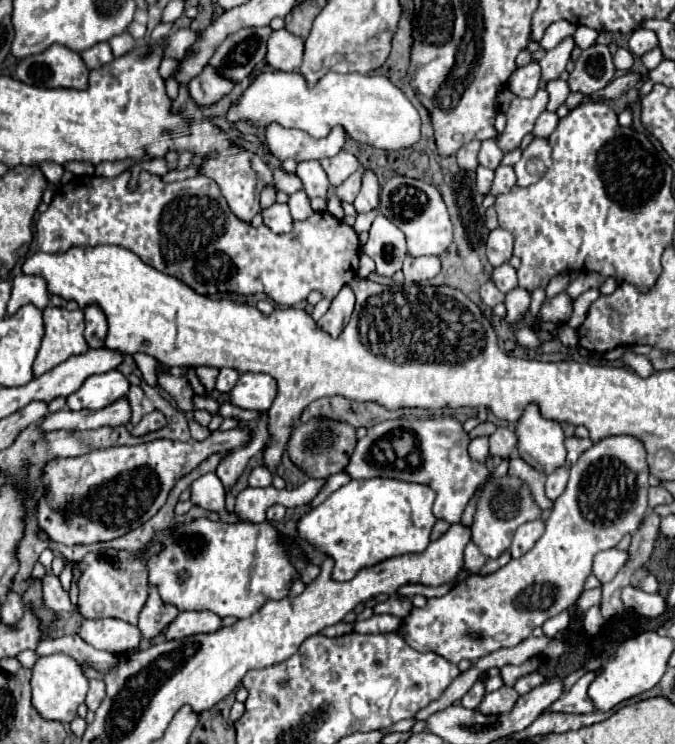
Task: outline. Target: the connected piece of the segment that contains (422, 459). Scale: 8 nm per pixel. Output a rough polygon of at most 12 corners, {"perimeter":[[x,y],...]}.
{"perimeter":[[454,417],[370,427],[344,471],[436,491],[460,523],[490,473]]}

